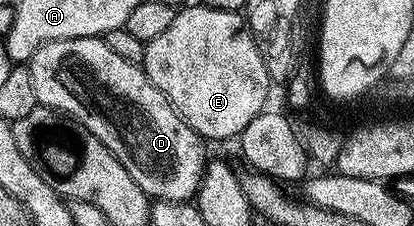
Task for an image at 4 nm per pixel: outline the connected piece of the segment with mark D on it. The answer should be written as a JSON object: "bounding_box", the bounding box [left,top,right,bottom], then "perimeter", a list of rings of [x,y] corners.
{"bounding_box":[29,37,209,201],"perimeter":[[[101,37],[49,41],[33,53],[29,66],[38,104],[72,117],[91,131],[152,200],[188,201],[196,196],[209,161],[209,155],[205,153],[206,142],[151,83],[142,66],[127,62]]]}

